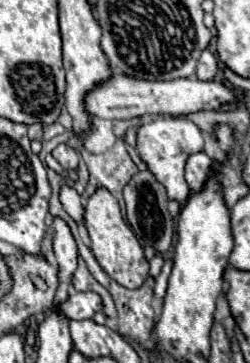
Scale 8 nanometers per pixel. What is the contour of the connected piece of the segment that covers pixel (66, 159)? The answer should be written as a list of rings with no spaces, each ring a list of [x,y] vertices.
[[[57,145],[55,149],[53,149],[53,157],[61,163],[61,167],[65,169],[65,171],[69,171],[69,169],[77,169],[77,163],[79,163],[79,153],[71,147],[71,145]]]

